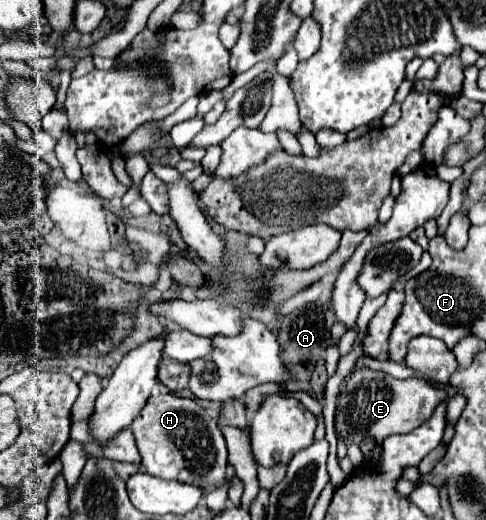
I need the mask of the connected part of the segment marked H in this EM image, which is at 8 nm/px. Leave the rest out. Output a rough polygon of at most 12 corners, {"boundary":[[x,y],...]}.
{"boundary":[[152,395],[130,429],[150,475],[226,483],[226,441],[196,401]]}

